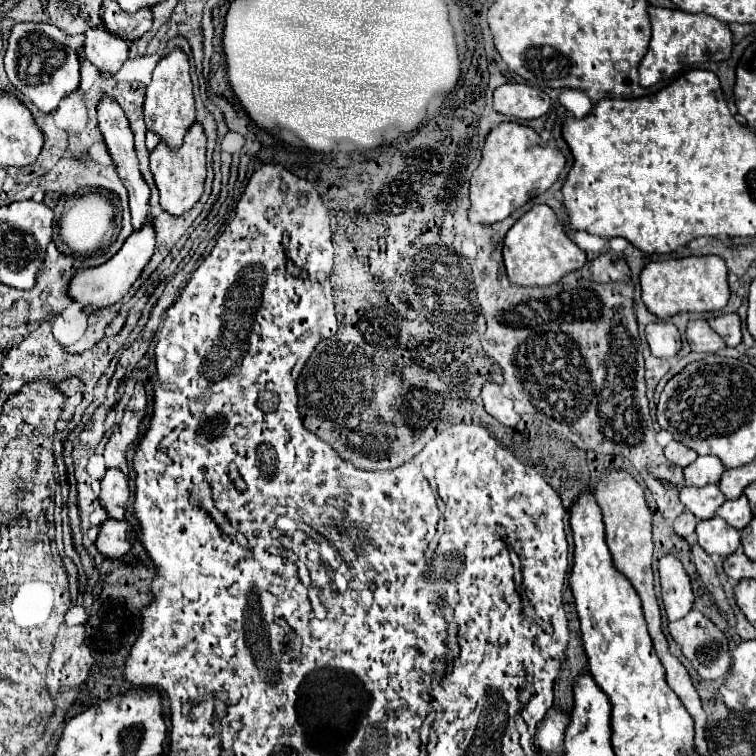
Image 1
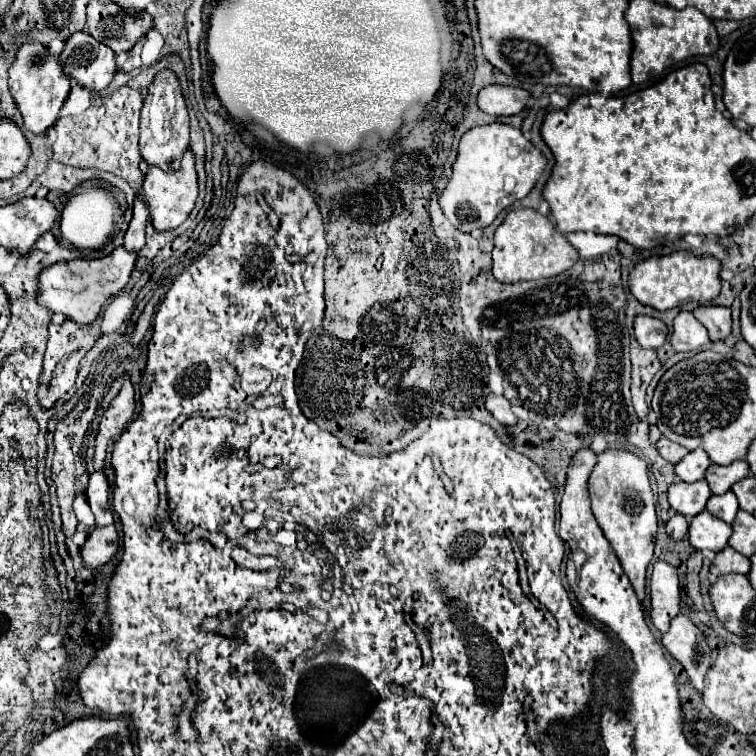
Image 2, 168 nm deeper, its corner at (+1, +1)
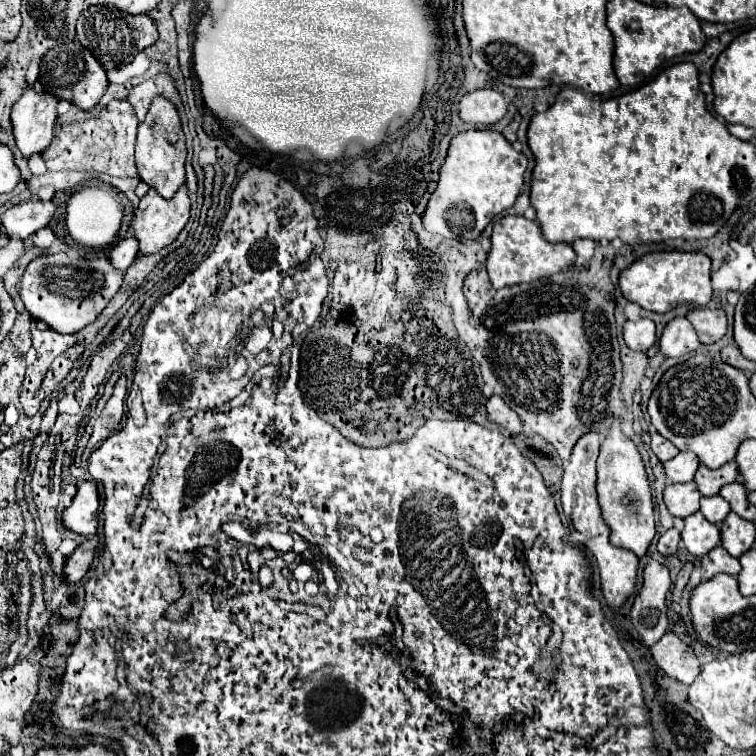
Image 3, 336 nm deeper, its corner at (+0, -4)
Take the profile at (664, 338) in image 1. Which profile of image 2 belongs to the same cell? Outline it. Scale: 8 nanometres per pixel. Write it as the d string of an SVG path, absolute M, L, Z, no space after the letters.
M637 316L633 330L635 330L637 342L643 348L655 348L657 350L669 338L667 324L659 318L651 318L651 316Z

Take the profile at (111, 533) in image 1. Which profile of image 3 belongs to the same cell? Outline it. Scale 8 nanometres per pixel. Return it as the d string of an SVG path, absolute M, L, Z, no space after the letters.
M92 537L74 549L74 553L66 559L64 569L62 569L64 581L76 583L86 575L86 571L90 569L92 561L94 561L94 549L96 547L98 547L98 537Z

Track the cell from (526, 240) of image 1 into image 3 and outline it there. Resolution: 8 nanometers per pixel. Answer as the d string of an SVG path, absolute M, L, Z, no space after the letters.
M504 215L494 223L492 231L492 247L488 251L488 277L496 289L528 283L534 279L542 279L546 275L554 275L558 271L566 271L574 265L576 253L566 243L548 243L542 237L542 231L536 221L530 221L522 215Z

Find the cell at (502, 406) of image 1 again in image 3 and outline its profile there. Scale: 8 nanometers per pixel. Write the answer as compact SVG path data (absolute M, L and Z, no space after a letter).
M490 397L488 403L486 403L486 409L488 409L488 419L494 421L496 425L508 429L512 435L518 435L522 433L522 421L520 417L500 399L500 397Z

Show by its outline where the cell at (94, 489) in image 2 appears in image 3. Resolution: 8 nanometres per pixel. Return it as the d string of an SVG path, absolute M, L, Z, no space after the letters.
M92 481L78 483L72 505L62 511L62 525L78 535L96 535L98 529L98 487Z

